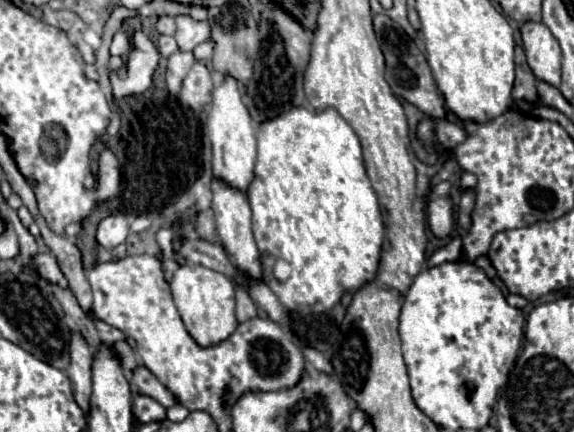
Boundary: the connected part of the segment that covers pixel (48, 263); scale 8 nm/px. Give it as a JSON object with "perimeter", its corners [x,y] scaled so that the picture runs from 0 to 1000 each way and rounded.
{"perimeter":[[[68,586],[68,590],[61,590],[54,600],[54,618],[64,623],[71,632],[71,641],[78,641],[82,650],[89,650],[96,660],[113,650],[110,632],[106,632],[106,623],[103,623],[103,613],[99,613],[99,604],[96,604],[96,595],[89,586],[78,586],[78,590]]]}

